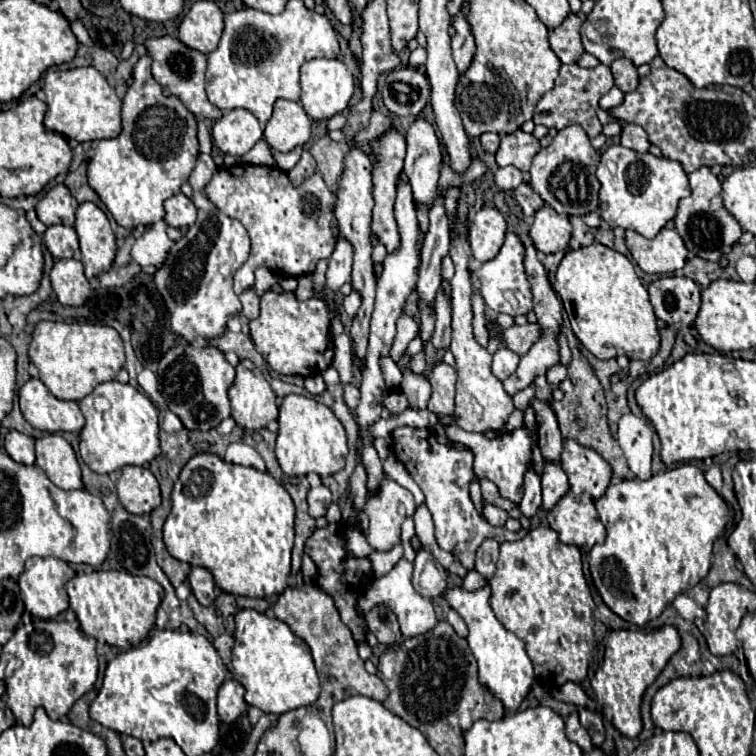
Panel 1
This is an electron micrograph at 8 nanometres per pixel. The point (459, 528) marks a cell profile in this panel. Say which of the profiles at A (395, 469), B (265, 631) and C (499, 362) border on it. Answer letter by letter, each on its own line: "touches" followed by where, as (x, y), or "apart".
A: touches (411, 475)
B: apart
C: apart

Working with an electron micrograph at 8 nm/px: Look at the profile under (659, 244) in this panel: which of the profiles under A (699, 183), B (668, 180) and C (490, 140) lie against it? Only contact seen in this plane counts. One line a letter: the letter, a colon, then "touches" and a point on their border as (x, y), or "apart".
A: touches (683, 241)
B: touches (643, 235)
C: apart

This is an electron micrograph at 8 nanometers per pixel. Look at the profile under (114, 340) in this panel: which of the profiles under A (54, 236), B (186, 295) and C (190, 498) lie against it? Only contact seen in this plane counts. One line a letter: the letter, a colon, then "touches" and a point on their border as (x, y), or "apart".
A: apart
B: apart
C: apart

